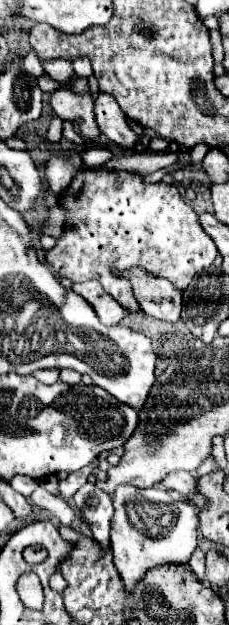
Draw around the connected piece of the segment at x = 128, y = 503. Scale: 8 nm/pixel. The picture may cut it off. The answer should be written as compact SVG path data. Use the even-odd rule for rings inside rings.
M123 486L113 496L115 516L111 520L113 564L123 578L127 594L155 566L185 566L197 548L197 510L185 500L173 500L163 488L139 490Z

